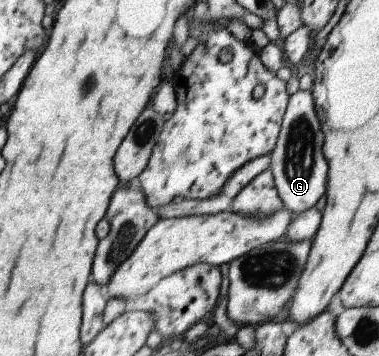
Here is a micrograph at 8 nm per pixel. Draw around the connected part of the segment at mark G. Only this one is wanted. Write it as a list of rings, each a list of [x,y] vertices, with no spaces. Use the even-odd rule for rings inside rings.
[[[298,89],[288,96],[269,168],[284,208],[293,216],[309,210],[325,194],[328,166],[322,155],[323,133],[314,109],[311,91]]]

